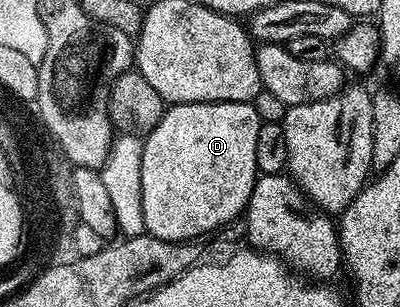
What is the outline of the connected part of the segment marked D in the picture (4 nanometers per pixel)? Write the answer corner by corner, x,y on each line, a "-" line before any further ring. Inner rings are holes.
220,102
219,104
171,104
167,107
166,113
160,118
160,122
156,122
156,126
152,131
146,133
142,142
142,161
140,162
140,190
142,191
142,201
144,202
144,226
146,232
151,236
160,238
161,240
180,240
183,242
194,242
199,238
206,238
209,232
217,233
219,230
226,227
227,224
233,224
245,213
248,202
250,201
250,195
254,189
254,182
258,179
260,173
256,166
256,134
260,134
260,126
263,124
263,120
258,116
258,112
254,109
253,103
245,104
244,102

